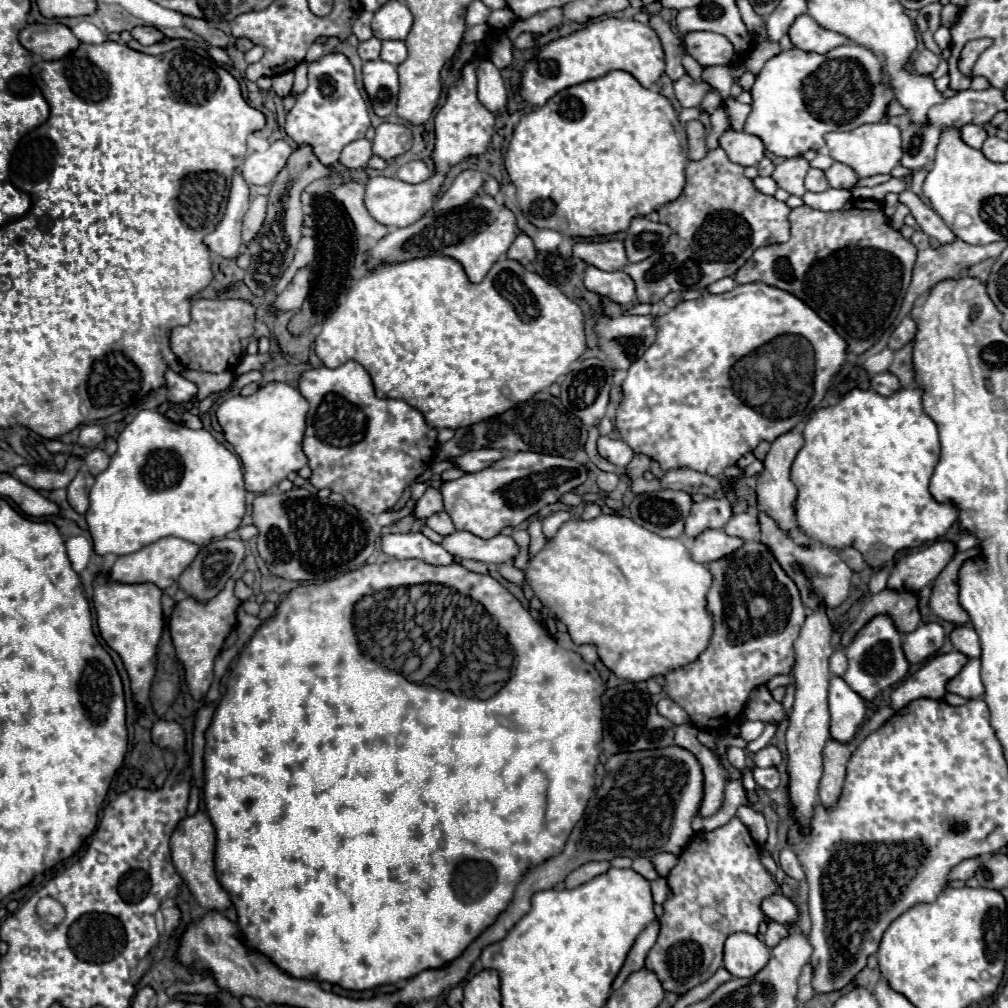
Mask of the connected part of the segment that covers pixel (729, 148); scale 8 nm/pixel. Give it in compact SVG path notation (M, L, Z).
M726 130L720 136L720 146L728 154L728 158L740 166L758 166L760 160L764 158L762 140L758 140L758 136L746 134L746 132Z

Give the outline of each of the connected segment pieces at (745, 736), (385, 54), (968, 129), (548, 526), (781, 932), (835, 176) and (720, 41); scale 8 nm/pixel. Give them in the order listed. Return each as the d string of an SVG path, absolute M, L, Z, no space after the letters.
M746 720L746 722L742 722L740 736L742 736L742 740L752 742L752 740L756 740L756 738L762 734L762 730L764 730L764 722L752 722L752 720Z
M384 40L384 42L382 42L380 58L382 58L384 62L390 62L392 66L400 66L400 64L406 60L406 46L404 46L404 42Z
M966 124L960 128L960 136L970 148L978 150L982 146L982 142L986 140L986 130L982 126L976 126L976 124Z
M556 512L554 516L546 518L546 520L544 520L544 538L546 538L546 540L552 540L552 538L556 536L558 528L560 528L568 518L570 518L570 516L568 516L566 512Z
M768 922L768 930L764 934L764 944L768 948L776 946L784 936L788 936L788 928L784 924L778 924L778 922Z
M834 162L826 170L826 178L828 178L828 182L830 182L832 188L846 188L846 190L854 188L854 184L858 182L856 172L850 166L842 164L842 162Z
M688 32L684 36L684 46L686 52L702 66L712 66L712 64L730 64L734 56L732 44L714 32Z

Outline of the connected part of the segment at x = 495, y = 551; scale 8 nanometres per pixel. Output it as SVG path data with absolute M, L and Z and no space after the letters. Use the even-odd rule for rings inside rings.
M454 532L450 536L444 536L442 546L460 558L472 558L484 564L502 564L510 562L518 556L520 546L510 536L494 536L490 540L478 538L470 532Z

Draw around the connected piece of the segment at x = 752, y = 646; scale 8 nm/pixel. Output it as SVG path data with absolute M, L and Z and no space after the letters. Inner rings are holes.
M746 542L730 558L708 564L712 572L708 608L714 614L714 636L694 664L666 676L664 692L688 712L694 726L706 730L720 730L734 724L756 686L766 684L778 674L792 672L794 640L806 620L806 610L802 608L794 582L778 568L770 552L758 552L748 546L762 548L764 544ZM756 604L760 604L762 610L760 606L754 608L756 612L750 608Z

